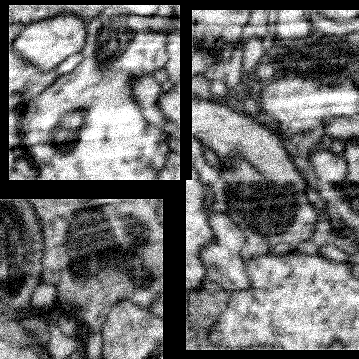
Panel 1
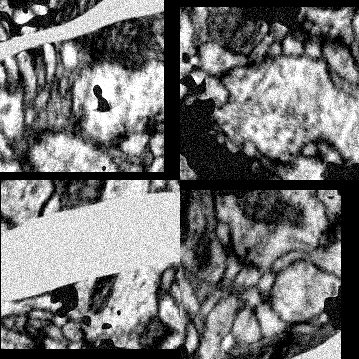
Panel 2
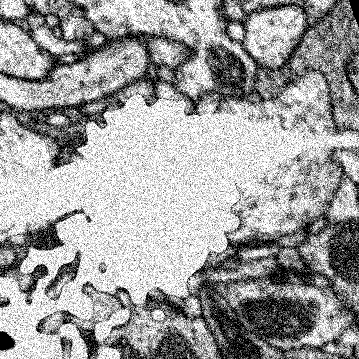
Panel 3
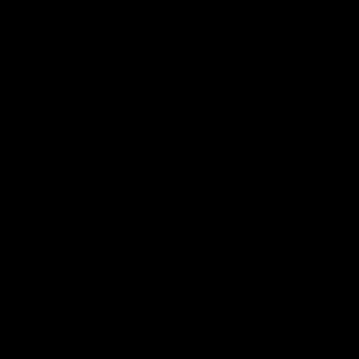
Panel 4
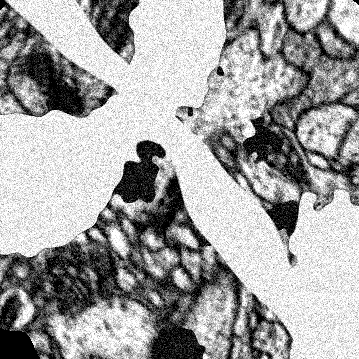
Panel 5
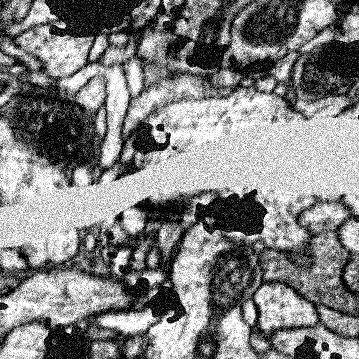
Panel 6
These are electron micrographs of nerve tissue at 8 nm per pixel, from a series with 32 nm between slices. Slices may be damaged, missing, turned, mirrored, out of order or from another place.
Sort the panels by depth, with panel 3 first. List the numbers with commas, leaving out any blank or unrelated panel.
3, 1, 5, 6, 2

